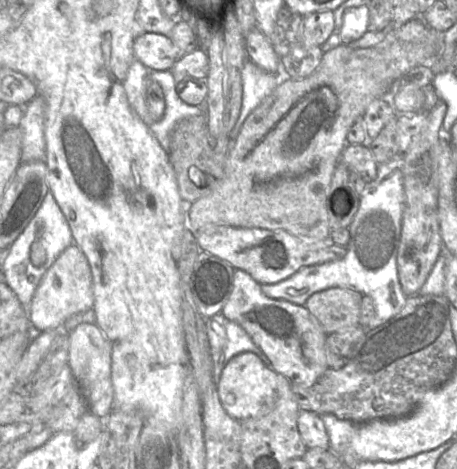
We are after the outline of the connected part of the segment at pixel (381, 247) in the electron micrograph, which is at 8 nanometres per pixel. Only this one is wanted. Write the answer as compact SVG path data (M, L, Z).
M403 153L387 162L379 163L377 177L367 183L359 195L359 207L348 227L350 240L342 259L303 267L281 282L262 284L262 292L272 299L305 305L314 293L328 288L354 289L363 295L371 296L375 302L375 315L366 325L367 331L382 325L399 313L407 300L399 281L397 265L405 204L403 163Z

